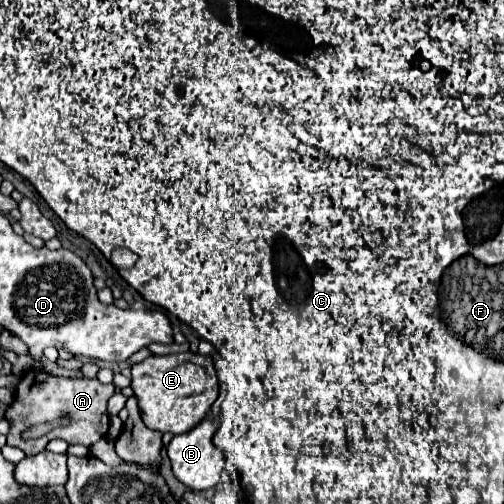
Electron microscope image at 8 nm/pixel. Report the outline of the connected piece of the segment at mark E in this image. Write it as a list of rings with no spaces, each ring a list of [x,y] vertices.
[[[193,352],[149,356],[143,362],[133,364],[131,372],[133,394],[139,400],[143,422],[151,430],[185,434],[205,418],[219,396],[219,380],[211,356],[201,356]]]

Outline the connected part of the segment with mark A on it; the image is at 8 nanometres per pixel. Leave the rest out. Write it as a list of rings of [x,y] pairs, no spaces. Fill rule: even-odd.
[[[45,374],[45,376],[47,378],[41,378],[41,382],[37,378],[33,378],[35,382],[31,382],[29,388],[23,386],[23,392],[17,390],[17,396],[15,396],[13,404],[5,412],[5,418],[11,424],[9,434],[7,434],[7,444],[21,448],[25,454],[39,454],[39,452],[45,450],[47,442],[51,442],[53,438],[61,438],[69,444],[81,444],[81,446],[87,446],[87,448],[93,446],[95,442],[99,442],[101,438],[105,438],[107,430],[109,430],[107,400],[115,392],[115,386],[113,384],[101,384],[96,378],[73,380],[73,378],[55,378],[51,374]],[[49,402],[53,402],[53,404],[49,406]],[[61,416],[67,416],[69,424],[55,426],[51,432],[47,432],[41,438],[23,440],[21,434],[27,428],[37,426],[37,424],[45,424],[45,422],[55,422]]]

